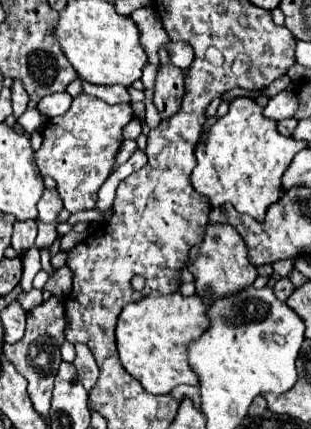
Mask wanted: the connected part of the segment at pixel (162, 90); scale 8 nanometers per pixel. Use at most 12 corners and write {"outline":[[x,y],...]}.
{"outline":[[160,65],[154,83],[154,105],[162,119],[182,103],[184,71]]}

